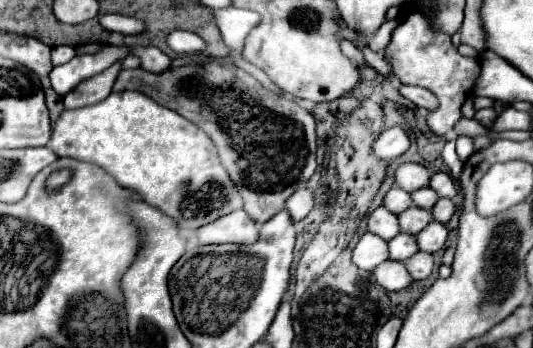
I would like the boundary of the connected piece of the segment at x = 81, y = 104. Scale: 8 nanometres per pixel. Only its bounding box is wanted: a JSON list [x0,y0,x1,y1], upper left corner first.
[63,60,123,110]

